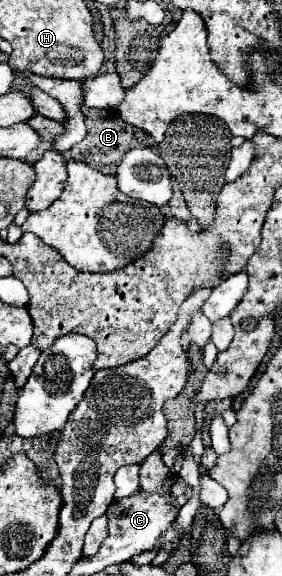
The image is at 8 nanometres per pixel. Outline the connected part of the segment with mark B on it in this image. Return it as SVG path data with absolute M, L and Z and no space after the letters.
M84 107L84 119L86 119L86 127L88 127L88 137L84 141L80 141L78 145L74 145L74 149L70 149L72 159L76 161L86 161L90 163L94 169L102 171L102 173L110 173L114 175L116 171L116 161L124 157L124 153L130 149L134 133L132 127L128 127L114 109L88 109Z

